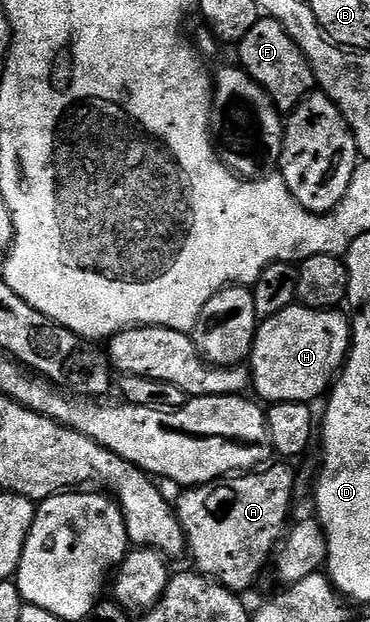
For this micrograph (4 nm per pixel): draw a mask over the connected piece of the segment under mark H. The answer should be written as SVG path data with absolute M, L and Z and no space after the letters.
M295 305L276 313L276 317L261 320L248 360L253 394L259 400L267 399L270 405L313 404L322 394L323 398L352 347L352 323L342 313L338 309L317 311Z

